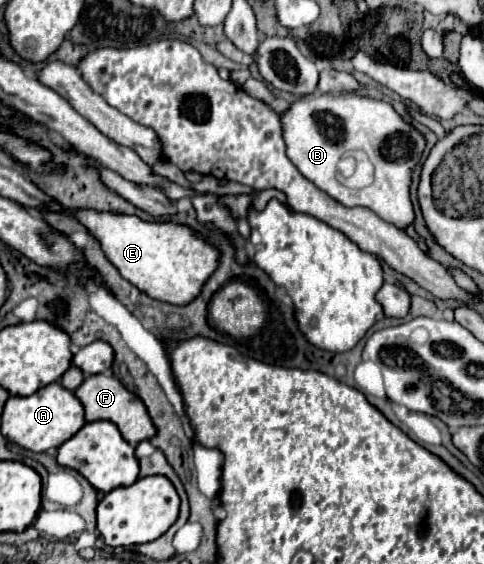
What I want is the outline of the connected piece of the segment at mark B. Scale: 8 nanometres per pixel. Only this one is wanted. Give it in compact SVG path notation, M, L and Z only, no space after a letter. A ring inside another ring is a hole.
M351 92L351 94L313 94L313 96L301 98L299 102L293 102L289 112L283 114L281 120L283 120L283 128L285 128L285 144L287 144L289 160L319 190L323 190L325 194L329 194L335 202L339 202L343 206L369 208L379 218L395 224L397 228L405 228L407 224L413 222L413 206L411 206L411 200L409 200L411 170L421 164L421 156L423 156L423 150L425 150L425 140L411 124L407 124L393 110L391 104L371 100L371 98L355 94L355 92ZM355 150L363 150L369 156L371 164L375 164L373 184L365 186L365 188L359 188L359 190L347 188L339 180L339 174L343 170L343 156L349 154L349 152L355 152Z

